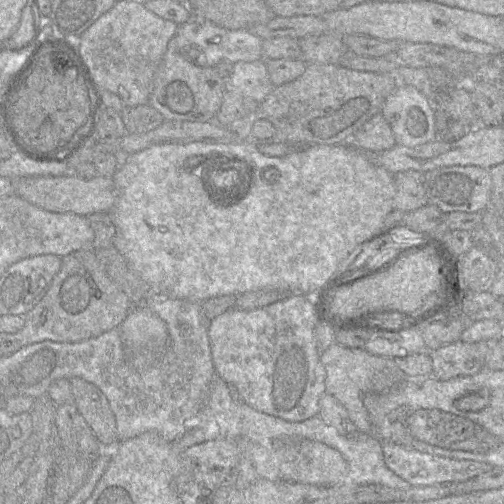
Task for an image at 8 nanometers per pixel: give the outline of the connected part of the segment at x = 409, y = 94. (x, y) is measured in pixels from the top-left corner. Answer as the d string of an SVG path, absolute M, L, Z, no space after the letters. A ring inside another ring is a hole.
M400 83L385 100L381 113L398 145L414 147L438 138L435 106L414 86Z

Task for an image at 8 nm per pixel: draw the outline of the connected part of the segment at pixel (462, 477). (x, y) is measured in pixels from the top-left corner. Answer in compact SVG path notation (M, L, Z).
M382 442L382 450L386 466L411 486L458 483L474 478L493 468L492 465L485 462L450 459L418 450L408 449L391 442Z

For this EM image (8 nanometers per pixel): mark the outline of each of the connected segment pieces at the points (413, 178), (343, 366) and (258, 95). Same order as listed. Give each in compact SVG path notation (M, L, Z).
M415 170L393 174L396 194L393 209L404 212L417 210L428 204L425 173Z
M333 343L321 353L326 370L326 393L336 398L346 409L350 420L359 432L373 434L373 426L363 404L367 393L384 393L406 379L404 372L393 358L372 355L364 348L347 348Z
M264 60L233 64L228 87L239 92L244 98L253 98L261 103L274 89Z

